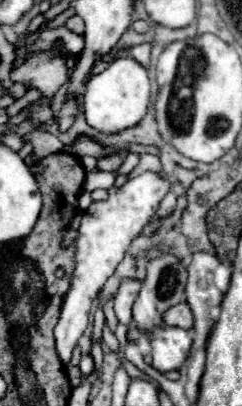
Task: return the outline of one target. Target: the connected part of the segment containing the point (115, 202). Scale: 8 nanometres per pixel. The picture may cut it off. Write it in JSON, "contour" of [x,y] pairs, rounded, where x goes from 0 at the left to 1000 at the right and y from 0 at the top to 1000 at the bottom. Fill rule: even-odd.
{"contour":[[[599,424],[558,438],[533,438],[508,458],[450,463],[442,493],[384,498],[335,537],[326,581],[310,591],[310,665],[293,680],[293,709],[269,729],[244,793],[227,803],[227,842],[236,842],[236,872],[260,897],[285,892],[293,862],[335,833],[335,823],[360,808],[376,744],[409,729],[426,700],[442,685],[475,670],[483,650],[525,626],[541,596],[583,576],[583,567],[616,552],[616,542],[640,532],[665,493],[690,483],[707,453],[682,443],[665,424]]]}

